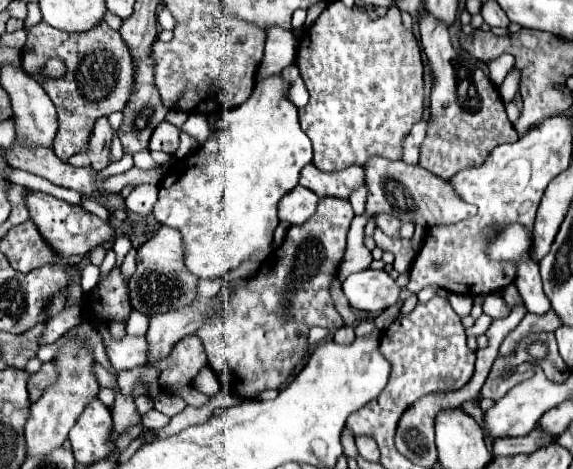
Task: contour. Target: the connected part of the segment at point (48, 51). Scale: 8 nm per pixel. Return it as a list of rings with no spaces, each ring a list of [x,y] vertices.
[[[45,21],[33,25],[27,31],[27,43],[21,53],[21,65],[27,73],[37,73],[45,67],[49,59],[61,59],[67,67],[63,79],[47,79],[43,81],[43,89],[55,103],[59,115],[55,151],[61,159],[69,159],[85,147],[93,131],[93,123],[99,117],[125,109],[135,87],[137,65],[119,31],[111,29],[105,21],[83,33],[65,33]]]

